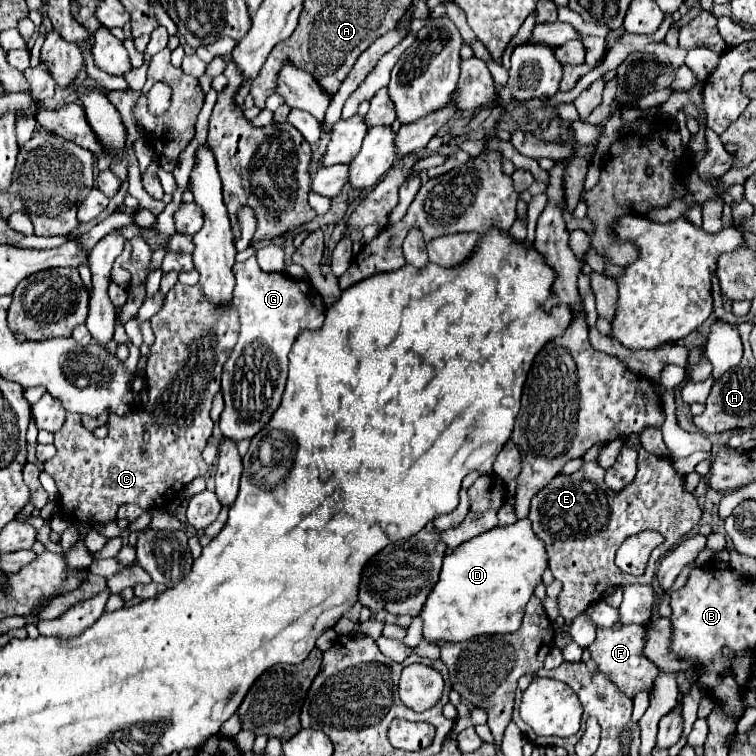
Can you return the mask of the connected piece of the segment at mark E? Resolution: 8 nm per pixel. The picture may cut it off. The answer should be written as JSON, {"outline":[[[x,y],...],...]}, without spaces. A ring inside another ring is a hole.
{"outline":[[[630,437],[628,443],[638,449],[638,475],[624,491],[614,493],[606,489],[604,469],[592,461],[568,477],[554,477],[554,481],[550,481],[550,485],[546,485],[546,489],[542,489],[538,497],[532,499],[532,529],[536,537],[544,541],[548,567],[554,579],[562,583],[558,601],[560,615],[564,617],[566,625],[584,613],[584,609],[588,609],[592,603],[600,601],[610,587],[648,583],[656,573],[656,561],[672,547],[676,547],[702,517],[694,495],[684,491],[684,477],[672,469],[672,461],[648,453],[640,445],[638,437]],[[646,529],[660,531],[666,541],[654,549],[644,577],[624,575],[614,565],[614,555],[630,535]]]}

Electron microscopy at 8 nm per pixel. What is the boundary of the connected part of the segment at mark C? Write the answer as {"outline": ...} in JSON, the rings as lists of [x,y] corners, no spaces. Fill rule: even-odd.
{"outline":[[[176,283],[168,295],[166,303],[152,319],[154,343],[150,345],[148,367],[146,367],[146,389],[148,389],[148,407],[134,409],[130,417],[110,417],[108,437],[96,439],[80,423],[80,415],[66,413],[66,421],[60,431],[54,433],[54,445],[58,449],[56,457],[44,463],[44,471],[54,477],[60,495],[60,507],[66,515],[80,523],[98,525],[116,519],[118,505],[136,503],[144,510],[166,507],[182,487],[186,487],[194,477],[202,477],[208,471],[206,461],[202,459],[202,449],[212,435],[214,421],[210,419],[210,405],[214,395],[220,391],[220,373],[224,361],[230,357],[240,321],[232,305],[214,305],[202,297],[202,287]],[[144,427],[150,431],[148,443],[142,439]]]}

